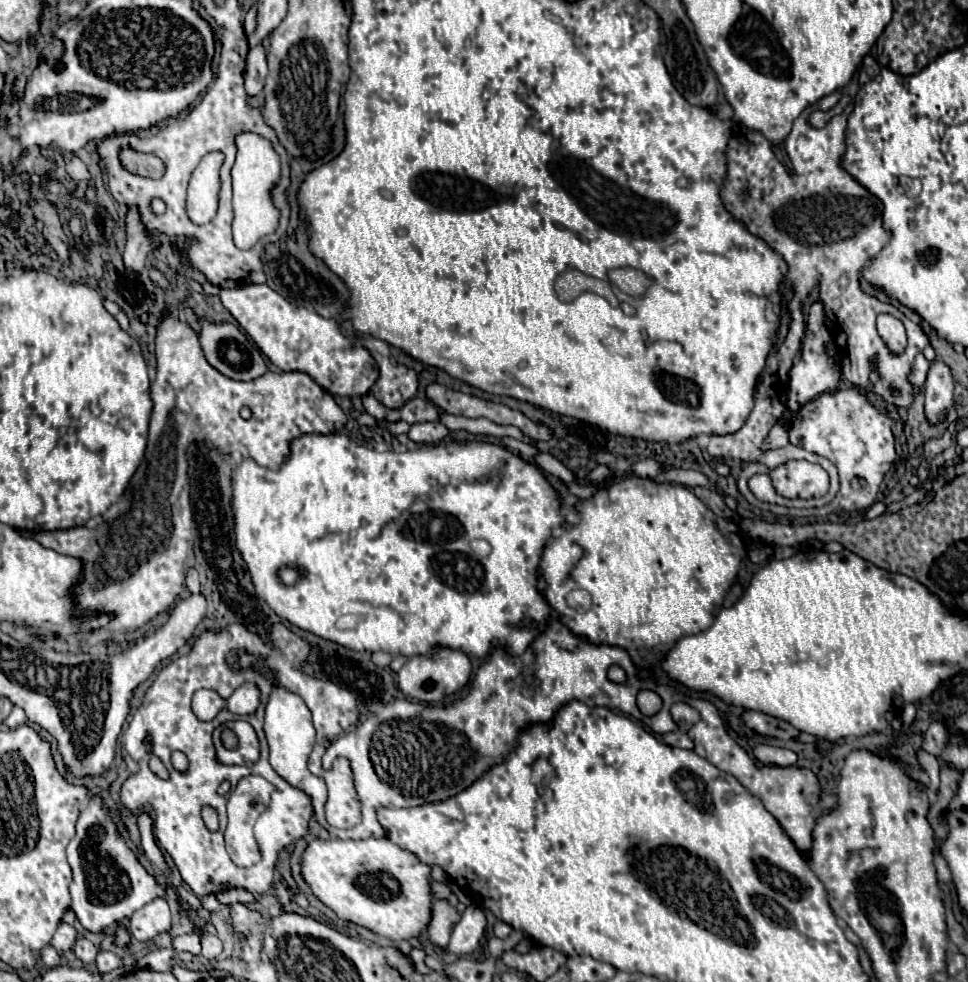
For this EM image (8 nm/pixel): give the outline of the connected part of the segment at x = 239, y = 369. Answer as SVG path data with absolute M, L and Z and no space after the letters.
M200 317L200 345L204 347L204 355L208 355L208 363L218 369L222 375L238 381L250 381L268 371L266 361L258 345L236 325L232 323L210 323L208 319Z

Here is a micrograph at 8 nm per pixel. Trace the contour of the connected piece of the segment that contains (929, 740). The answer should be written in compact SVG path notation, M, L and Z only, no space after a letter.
M938 721L938 723L932 723L926 733L924 733L924 741L922 741L922 749L936 755L940 759L940 753L942 749L946 747L946 739L948 739L948 733L946 733L946 725L944 721Z

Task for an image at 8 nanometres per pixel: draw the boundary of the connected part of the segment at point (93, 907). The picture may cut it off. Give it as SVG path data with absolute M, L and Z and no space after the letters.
M100 795L90 797L90 803L82 809L76 821L76 837L68 843L66 855L74 875L70 883L70 907L80 923L92 933L100 933L108 925L128 919L138 907L156 897L166 897L166 891L158 885L156 877L140 865L134 851L126 845L126 839L118 833L118 825L112 821Z

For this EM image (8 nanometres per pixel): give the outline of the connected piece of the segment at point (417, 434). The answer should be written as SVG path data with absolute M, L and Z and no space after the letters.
M414 423L408 431L408 437L416 443L438 443L448 435L448 429L442 423Z

